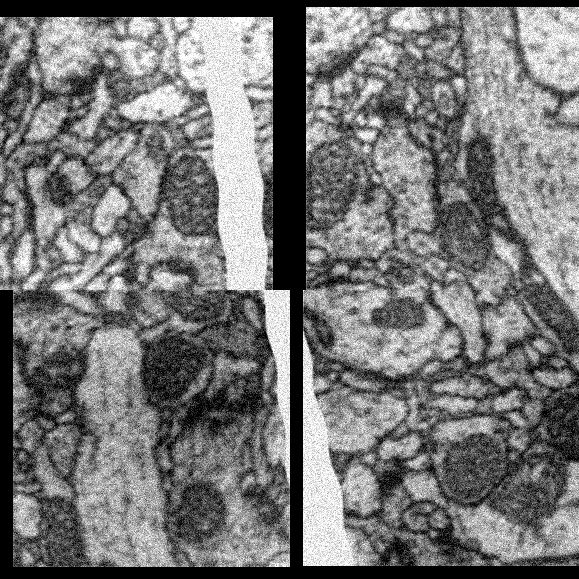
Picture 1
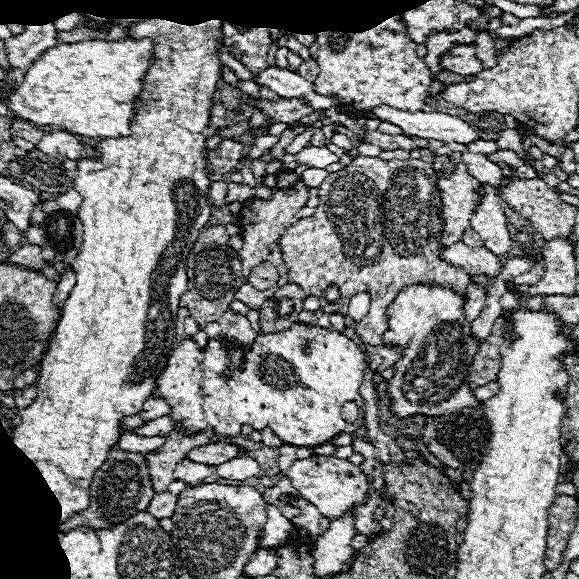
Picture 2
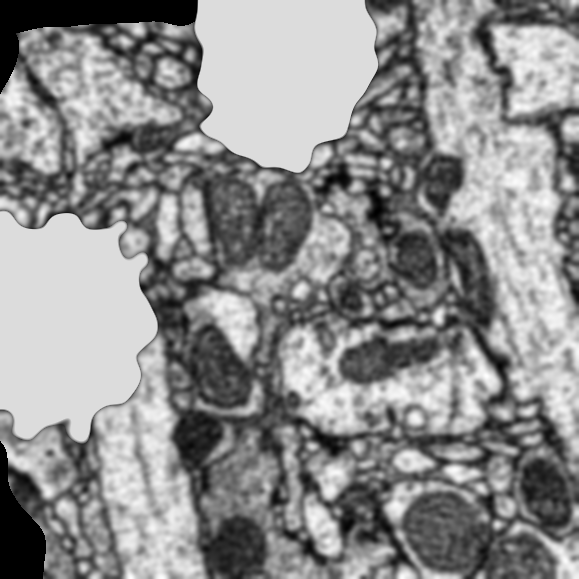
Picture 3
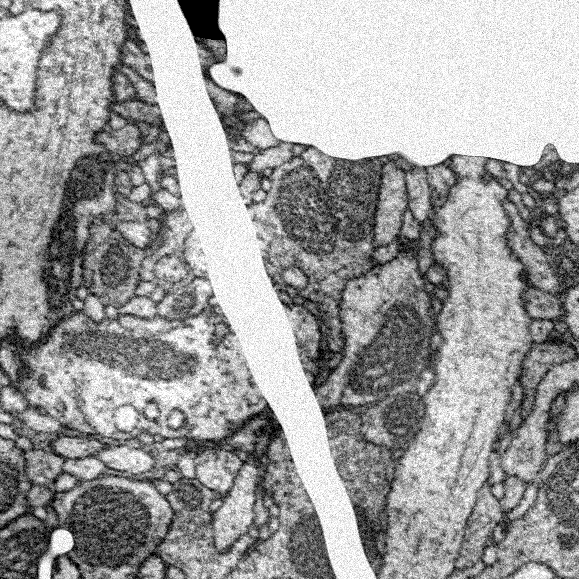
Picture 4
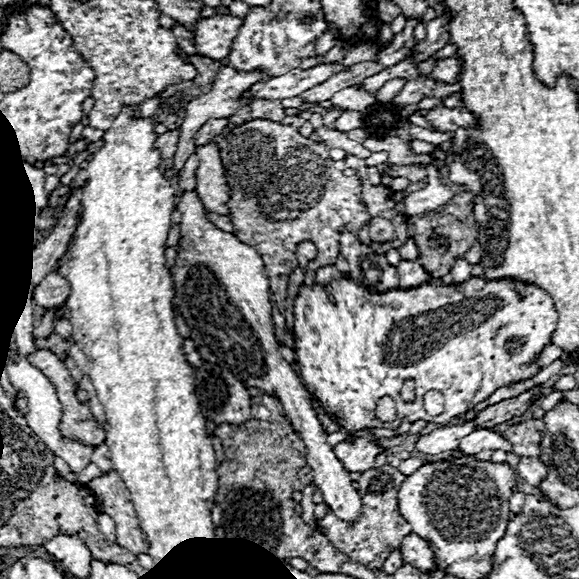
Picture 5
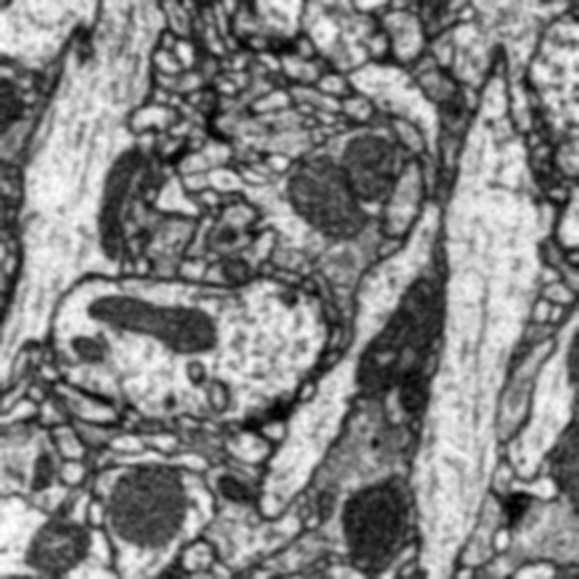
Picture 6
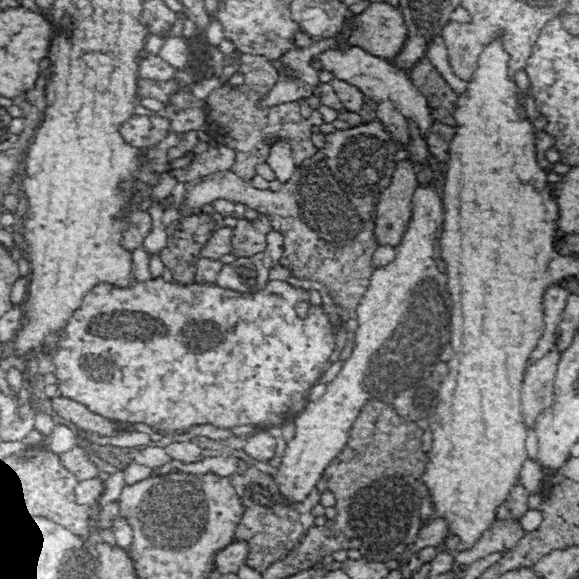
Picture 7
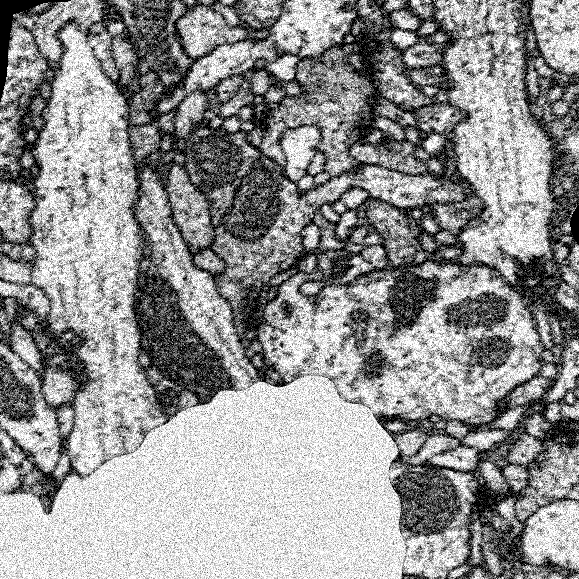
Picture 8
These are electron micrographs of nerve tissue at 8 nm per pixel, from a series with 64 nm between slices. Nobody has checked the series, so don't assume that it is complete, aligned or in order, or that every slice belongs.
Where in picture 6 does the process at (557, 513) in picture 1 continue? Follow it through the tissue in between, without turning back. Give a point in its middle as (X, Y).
(7, 538)

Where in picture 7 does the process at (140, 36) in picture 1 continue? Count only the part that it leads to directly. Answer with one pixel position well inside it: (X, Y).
(382, 30)

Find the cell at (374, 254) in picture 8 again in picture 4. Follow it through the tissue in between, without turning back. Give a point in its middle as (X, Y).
(139, 307)

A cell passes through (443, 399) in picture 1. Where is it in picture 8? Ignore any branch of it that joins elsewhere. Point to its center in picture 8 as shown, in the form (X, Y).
(408, 444)

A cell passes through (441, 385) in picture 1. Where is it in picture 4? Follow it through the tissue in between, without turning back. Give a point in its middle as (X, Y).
(71, 447)

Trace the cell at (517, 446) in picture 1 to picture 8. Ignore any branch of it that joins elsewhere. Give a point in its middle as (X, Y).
(516, 476)

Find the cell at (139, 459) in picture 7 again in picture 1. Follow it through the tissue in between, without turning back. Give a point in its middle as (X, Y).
(511, 398)

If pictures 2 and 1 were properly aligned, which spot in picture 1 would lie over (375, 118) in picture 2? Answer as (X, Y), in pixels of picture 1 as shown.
(267, 87)

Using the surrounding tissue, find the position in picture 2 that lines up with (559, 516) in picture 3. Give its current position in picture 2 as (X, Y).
(104, 514)

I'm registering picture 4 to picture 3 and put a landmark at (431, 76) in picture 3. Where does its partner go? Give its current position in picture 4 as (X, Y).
(112, 69)

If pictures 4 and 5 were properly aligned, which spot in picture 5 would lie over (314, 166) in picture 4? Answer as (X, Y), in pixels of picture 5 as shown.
(288, 146)

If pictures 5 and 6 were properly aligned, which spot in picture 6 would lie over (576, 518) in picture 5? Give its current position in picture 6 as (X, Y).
(36, 519)

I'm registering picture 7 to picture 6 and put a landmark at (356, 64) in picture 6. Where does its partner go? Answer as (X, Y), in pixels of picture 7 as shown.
(349, 54)

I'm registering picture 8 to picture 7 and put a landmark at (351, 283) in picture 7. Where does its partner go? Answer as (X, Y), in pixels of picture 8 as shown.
(235, 281)

